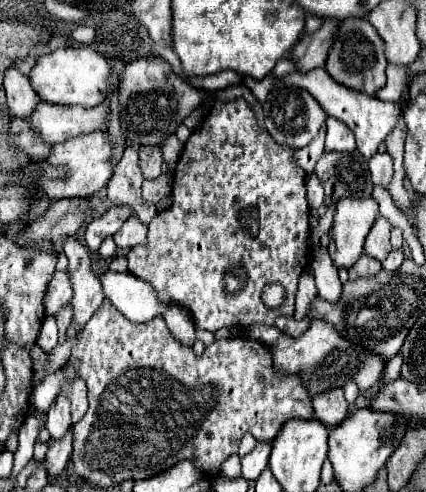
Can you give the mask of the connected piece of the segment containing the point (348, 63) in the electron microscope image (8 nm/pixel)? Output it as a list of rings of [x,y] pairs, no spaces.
[[[352,18],[342,20],[340,34],[326,60],[326,72],[342,86],[362,90],[372,96],[386,84],[386,74],[384,74],[386,64],[388,62],[386,62],[386,54],[384,54],[382,38],[378,38],[378,32],[374,30],[374,26],[370,26],[370,22],[360,20],[360,22],[354,22],[354,26],[352,26]]]

